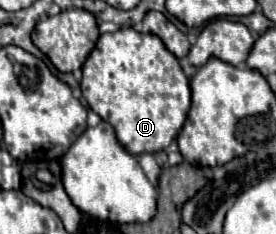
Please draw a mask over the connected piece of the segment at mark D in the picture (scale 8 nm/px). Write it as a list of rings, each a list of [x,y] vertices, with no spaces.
[[[122,27],[114,33],[100,35],[94,51],[82,67],[80,85],[88,107],[114,127],[118,143],[130,155],[156,153],[166,149],[172,139],[176,139],[190,109],[190,85],[178,59],[164,47],[160,37],[154,33],[138,33],[132,27]]]

